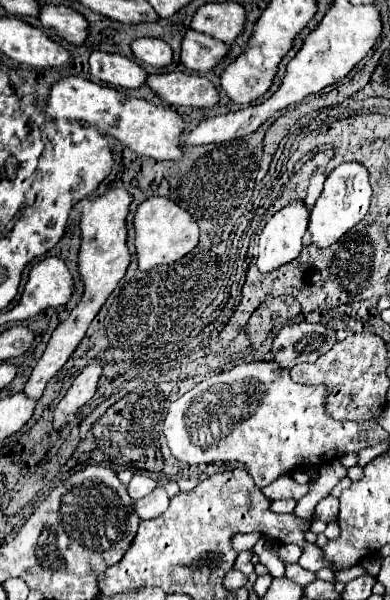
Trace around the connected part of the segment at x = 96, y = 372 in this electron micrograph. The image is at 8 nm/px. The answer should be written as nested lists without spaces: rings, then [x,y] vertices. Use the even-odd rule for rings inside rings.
[[[93,360],[89,366],[85,366],[81,370],[81,374],[75,378],[75,382],[71,384],[71,388],[67,390],[65,398],[57,404],[55,414],[53,414],[53,426],[61,428],[67,420],[67,414],[77,412],[83,404],[87,404],[97,390],[97,380],[103,372],[105,360]]]

